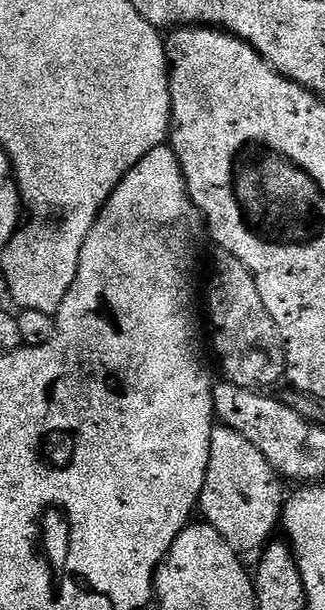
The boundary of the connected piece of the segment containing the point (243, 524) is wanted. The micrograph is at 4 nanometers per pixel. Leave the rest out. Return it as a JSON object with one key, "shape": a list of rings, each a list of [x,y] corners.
{"shape":[[[216,425],[209,438],[207,476],[204,477],[203,492],[198,507],[204,521],[216,528],[227,544],[237,553],[247,556],[249,552],[260,551],[271,539],[272,532],[283,516],[285,491],[277,470],[246,437],[226,426]]]}

